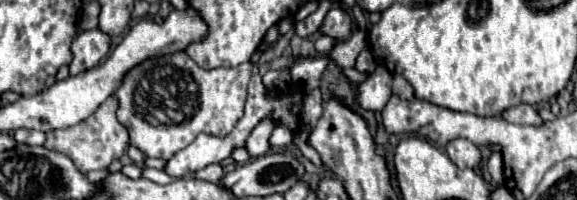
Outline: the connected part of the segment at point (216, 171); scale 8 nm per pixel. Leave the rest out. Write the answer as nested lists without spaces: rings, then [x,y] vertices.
[[[210,164],[210,166],[194,172],[194,178],[200,178],[200,180],[206,180],[206,182],[218,184],[220,178],[222,178],[222,174],[224,174],[224,172],[222,172],[222,166],[220,166],[220,164]]]

